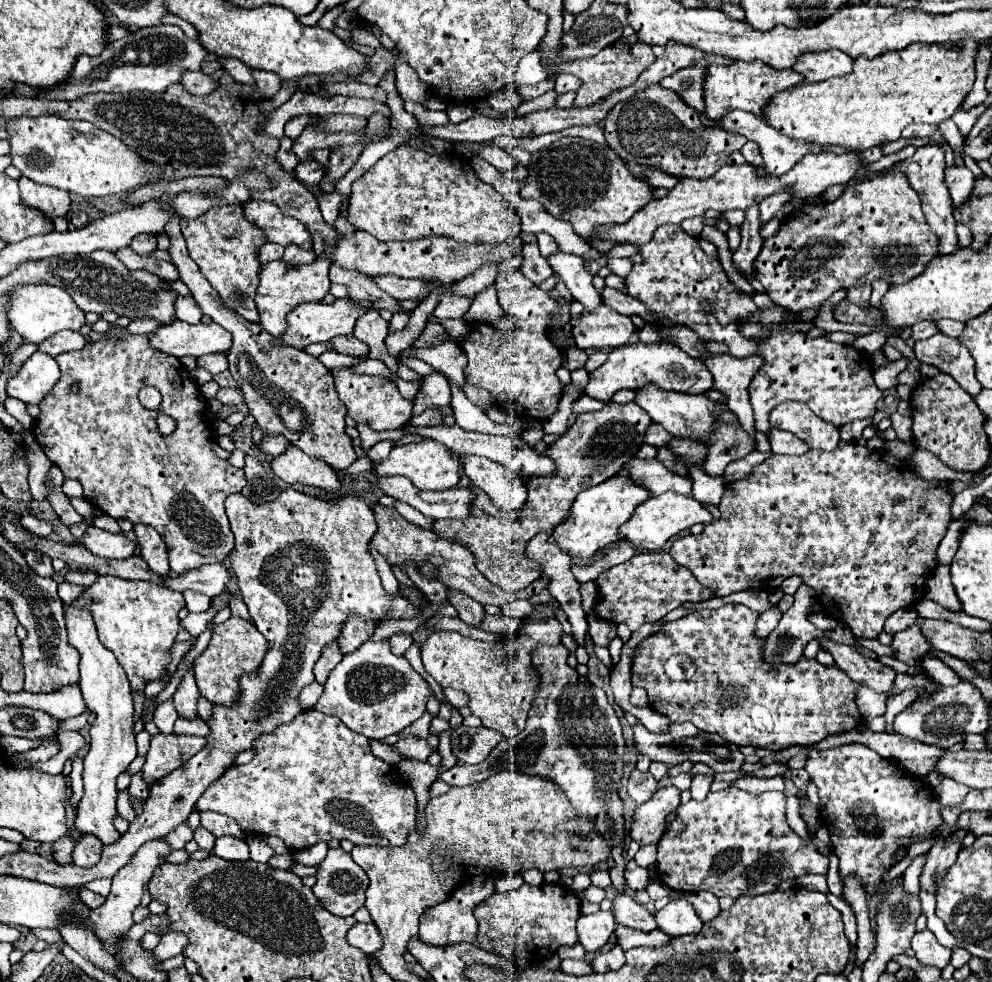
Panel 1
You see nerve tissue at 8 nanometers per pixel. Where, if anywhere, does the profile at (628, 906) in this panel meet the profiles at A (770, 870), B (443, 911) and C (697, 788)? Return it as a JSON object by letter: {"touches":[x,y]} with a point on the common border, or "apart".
{"A":"apart","B":"apart","C":"apart"}

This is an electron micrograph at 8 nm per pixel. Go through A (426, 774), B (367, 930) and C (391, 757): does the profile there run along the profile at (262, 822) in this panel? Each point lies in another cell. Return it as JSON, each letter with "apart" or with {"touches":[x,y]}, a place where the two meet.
{"A":{"touches":[411,789]},"B":"apart","C":{"touches":[379,757]}}

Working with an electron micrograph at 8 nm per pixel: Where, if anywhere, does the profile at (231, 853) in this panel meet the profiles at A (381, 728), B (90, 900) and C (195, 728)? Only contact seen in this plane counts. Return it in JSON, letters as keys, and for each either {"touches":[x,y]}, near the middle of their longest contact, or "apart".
{"A":"apart","B":"apart","C":"apart"}

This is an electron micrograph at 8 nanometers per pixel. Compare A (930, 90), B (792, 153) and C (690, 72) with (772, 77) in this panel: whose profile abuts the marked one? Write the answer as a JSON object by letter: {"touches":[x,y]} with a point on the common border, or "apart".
{"A":{"touches":[777,93]},"B":{"touches":[731,111]},"C":{"touches":[702,90]}}

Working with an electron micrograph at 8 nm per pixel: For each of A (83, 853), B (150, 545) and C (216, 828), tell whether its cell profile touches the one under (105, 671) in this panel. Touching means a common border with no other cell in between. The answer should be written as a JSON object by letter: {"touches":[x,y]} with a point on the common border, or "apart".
{"A":{"touches":[96,836]},"B":"apart","C":"apart"}

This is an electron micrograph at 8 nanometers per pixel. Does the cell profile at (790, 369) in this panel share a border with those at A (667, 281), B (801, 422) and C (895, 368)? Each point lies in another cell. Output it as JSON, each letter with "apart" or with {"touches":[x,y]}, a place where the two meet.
{"A":{"touches":[761,344]},"B":{"touches":[809,409]},"C":{"touches":[874,380]}}

